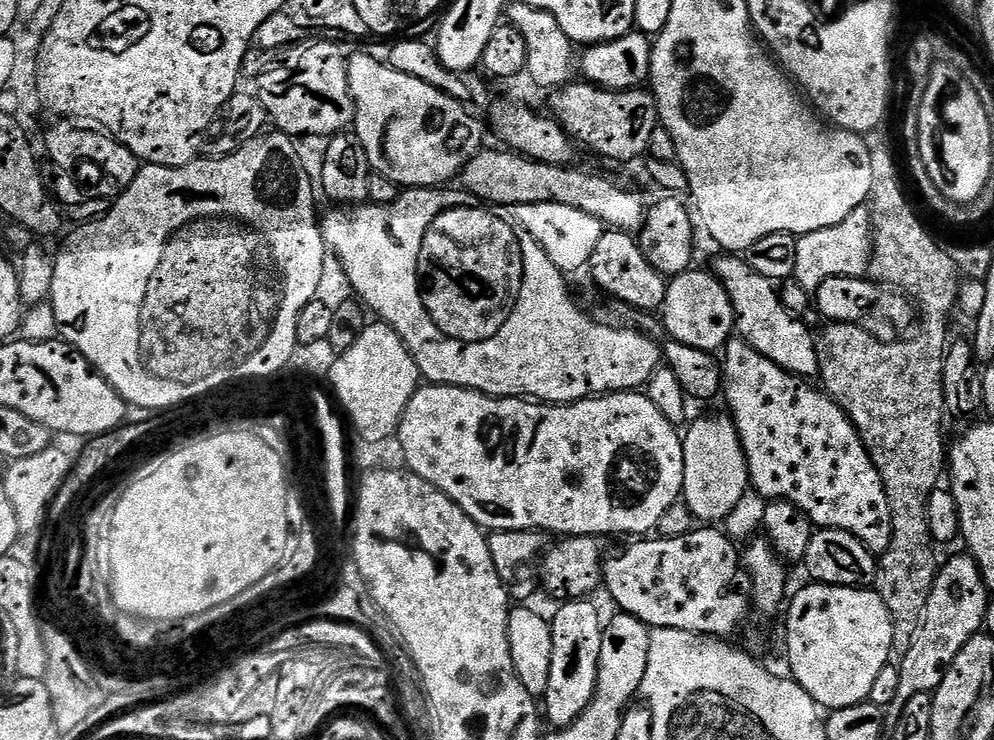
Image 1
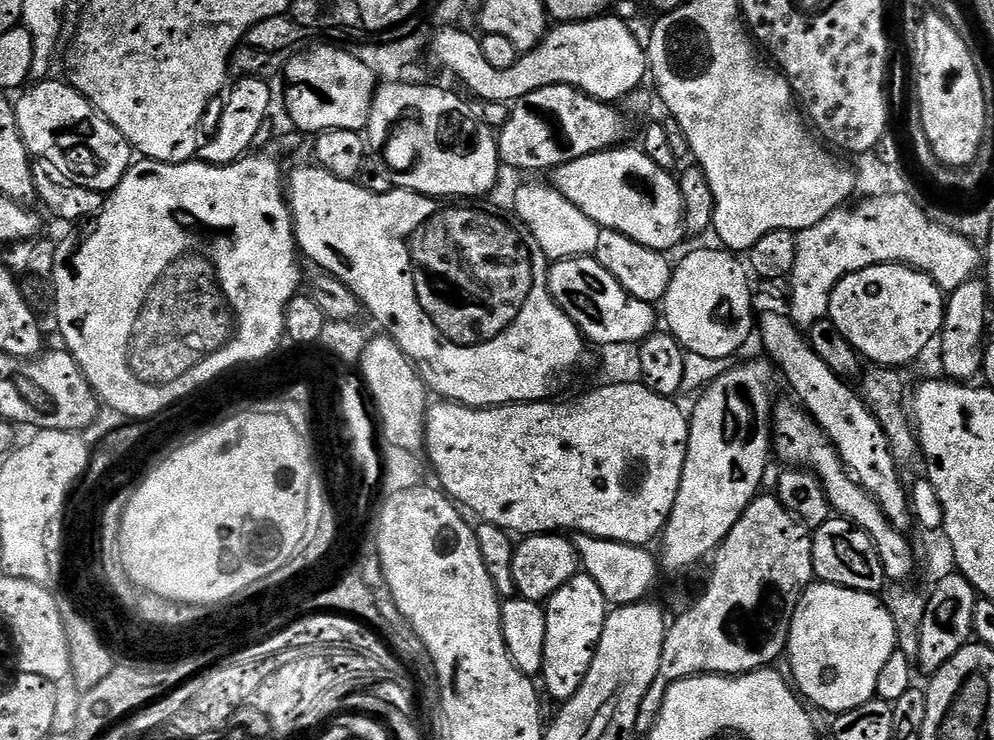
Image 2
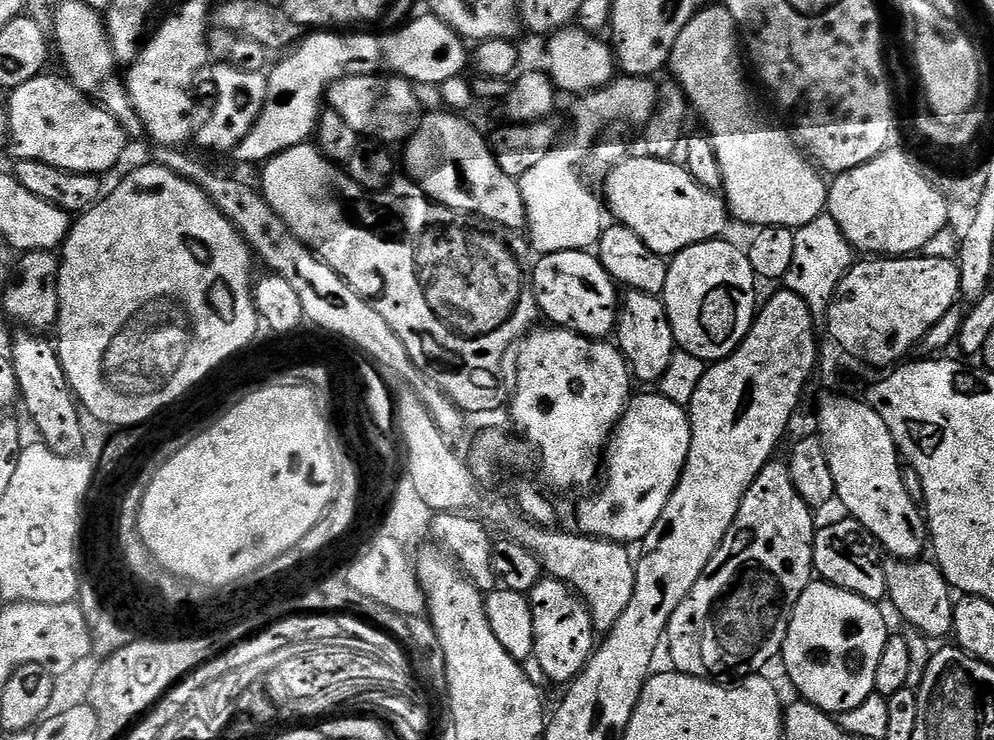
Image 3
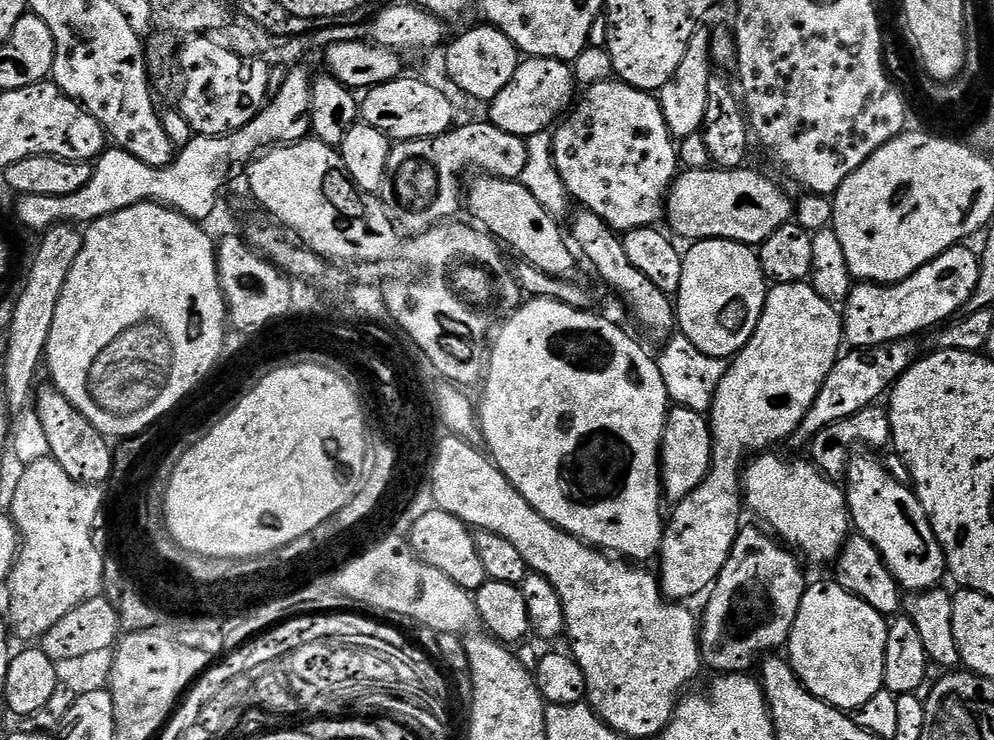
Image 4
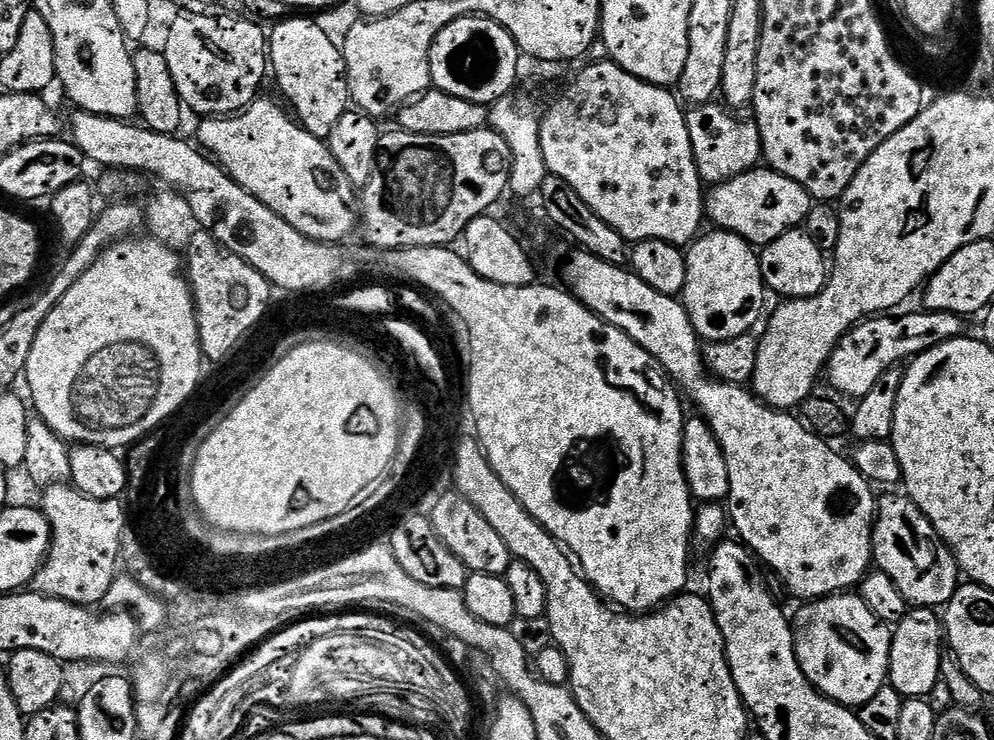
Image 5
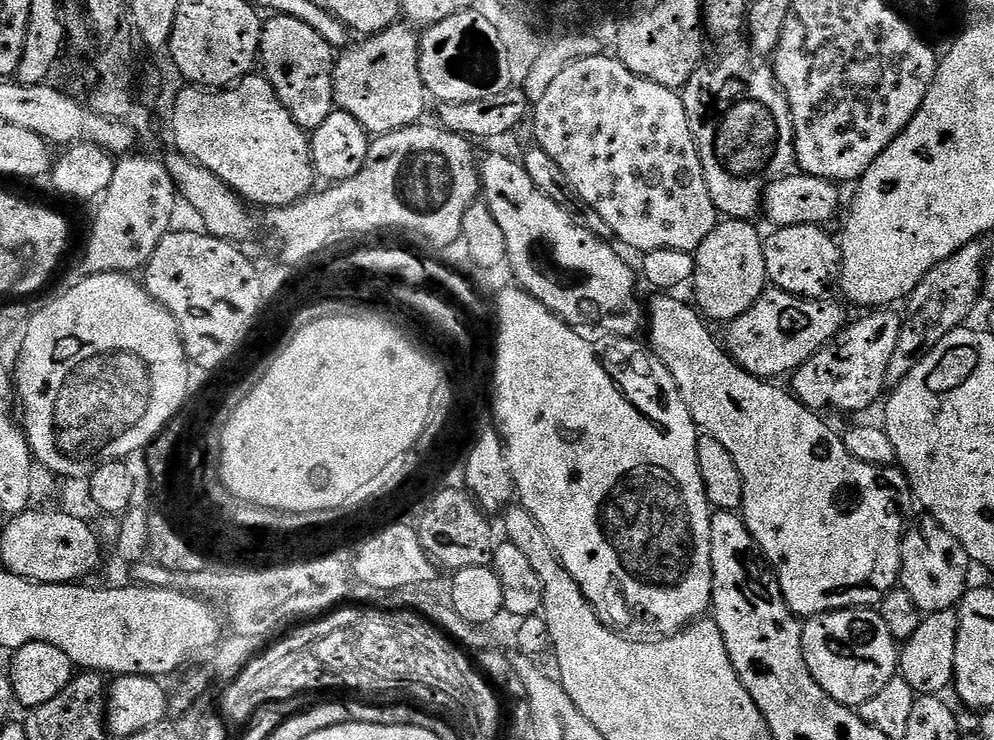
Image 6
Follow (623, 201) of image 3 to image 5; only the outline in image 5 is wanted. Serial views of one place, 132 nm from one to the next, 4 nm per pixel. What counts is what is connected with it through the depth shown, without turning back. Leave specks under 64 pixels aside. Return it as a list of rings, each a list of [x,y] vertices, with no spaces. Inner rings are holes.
[[[757,166],[751,172],[743,172],[726,182],[715,185],[706,196],[706,216],[709,221],[713,220],[717,229],[725,232],[738,234],[742,239],[747,240],[753,246],[763,246],[774,242],[782,234],[790,230],[796,230],[801,227],[804,219],[811,217],[814,212],[814,201],[808,192],[798,186],[790,178],[772,171],[767,166]]]

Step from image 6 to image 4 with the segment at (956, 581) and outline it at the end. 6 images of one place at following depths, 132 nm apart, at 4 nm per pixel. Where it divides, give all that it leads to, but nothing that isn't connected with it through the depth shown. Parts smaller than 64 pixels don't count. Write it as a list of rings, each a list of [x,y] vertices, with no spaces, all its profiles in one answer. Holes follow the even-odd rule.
[[[854,458],[848,464],[846,495],[848,497],[848,515],[851,527],[859,535],[866,537],[878,549],[880,557],[884,560],[884,565],[892,571],[892,576],[901,589],[908,591],[909,588],[909,593],[915,594],[937,587],[941,583],[940,579],[946,576],[944,548],[934,534],[932,523],[922,506],[922,502],[908,484],[895,480],[881,461],[879,464],[876,460]]]

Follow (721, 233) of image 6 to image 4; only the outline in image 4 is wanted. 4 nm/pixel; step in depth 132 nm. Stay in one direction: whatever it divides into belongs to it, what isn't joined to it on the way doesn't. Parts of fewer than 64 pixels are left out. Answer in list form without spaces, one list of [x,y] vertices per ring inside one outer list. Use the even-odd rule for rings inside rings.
[[[698,240],[689,252],[683,253],[682,282],[674,294],[676,323],[684,331],[687,342],[702,355],[711,356],[716,362],[736,356],[750,342],[764,309],[766,277],[760,266],[760,257],[749,245],[733,240]]]

